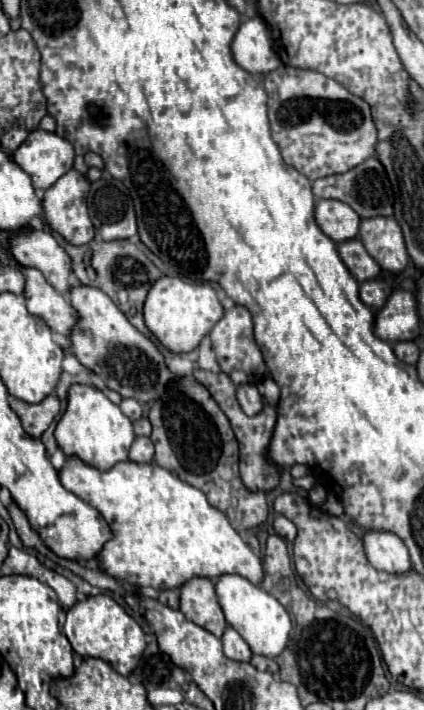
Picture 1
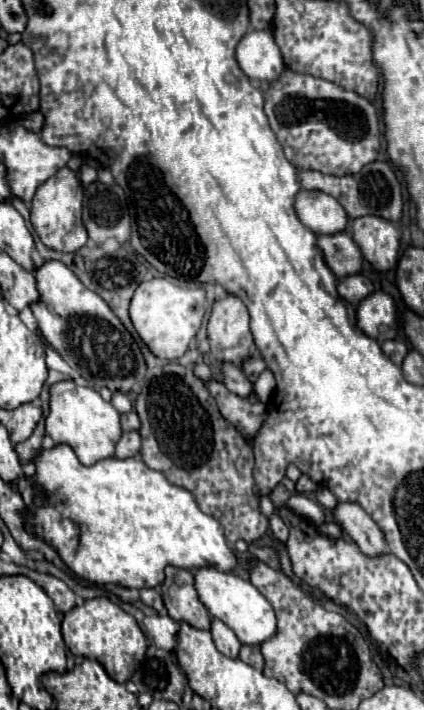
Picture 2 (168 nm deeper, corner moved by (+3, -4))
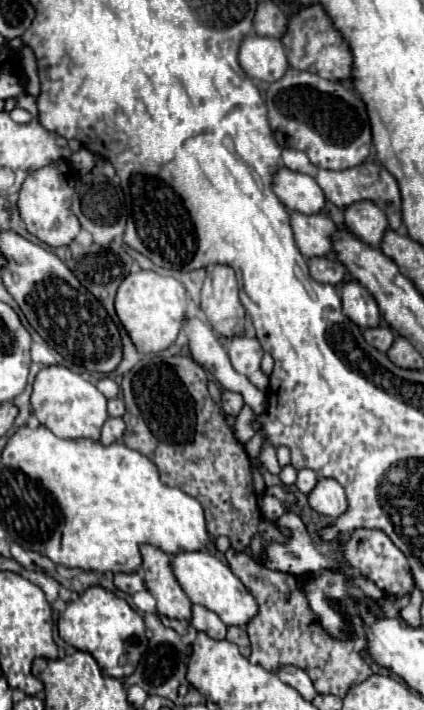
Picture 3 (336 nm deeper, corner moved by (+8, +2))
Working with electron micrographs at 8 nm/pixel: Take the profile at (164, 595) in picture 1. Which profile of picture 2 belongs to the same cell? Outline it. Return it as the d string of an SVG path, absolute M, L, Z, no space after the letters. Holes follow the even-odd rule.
M143 588L143 590L141 590L141 600L143 600L143 604L151 606L151 608L157 610L157 612L163 612L163 608L165 608L163 598L161 598L159 590L155 590L155 588Z

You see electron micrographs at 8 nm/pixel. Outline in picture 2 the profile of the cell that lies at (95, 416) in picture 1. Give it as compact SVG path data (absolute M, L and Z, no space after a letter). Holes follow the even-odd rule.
M63 380L51 386L49 416L45 420L45 430L55 444L67 444L77 454L79 462L93 466L99 460L115 456L115 444L119 442L123 430L119 422L119 412L105 402L97 390L77 386L73 380Z

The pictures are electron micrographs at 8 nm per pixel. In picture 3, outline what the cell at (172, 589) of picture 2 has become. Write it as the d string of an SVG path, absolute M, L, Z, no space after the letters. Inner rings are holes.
M140 544L142 554L142 570L146 590L156 598L156 610L162 616L176 620L190 620L192 602L180 588L178 580L170 568L170 556L156 546Z

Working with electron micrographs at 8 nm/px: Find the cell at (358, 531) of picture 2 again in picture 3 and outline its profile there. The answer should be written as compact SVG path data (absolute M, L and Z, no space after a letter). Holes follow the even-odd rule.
M318 478L308 494L308 504L318 512L338 518L346 510L344 488L334 478Z

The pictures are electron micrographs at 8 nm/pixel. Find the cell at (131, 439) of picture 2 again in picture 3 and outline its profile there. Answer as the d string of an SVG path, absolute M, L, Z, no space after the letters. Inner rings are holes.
M108 418L102 426L102 434L100 434L100 444L112 444L112 442L120 442L122 434L126 430L126 424L122 418Z

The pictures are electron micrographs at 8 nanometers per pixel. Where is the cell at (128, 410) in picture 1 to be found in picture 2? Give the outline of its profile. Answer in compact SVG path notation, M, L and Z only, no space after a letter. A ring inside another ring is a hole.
M115 392L115 394L113 394L111 404L113 404L113 406L117 408L117 412L121 412L121 414L127 414L127 412L131 412L131 410L133 410L131 400L129 400L125 394L121 394L121 392Z

